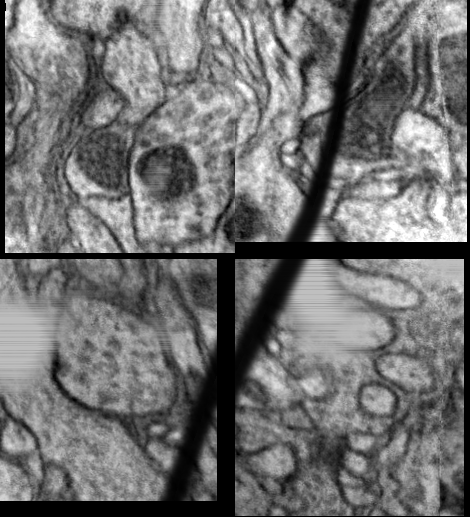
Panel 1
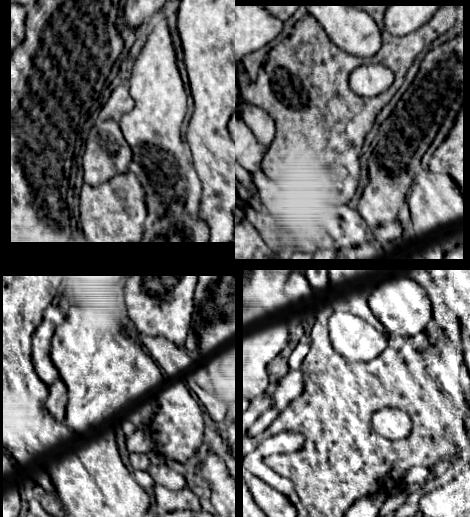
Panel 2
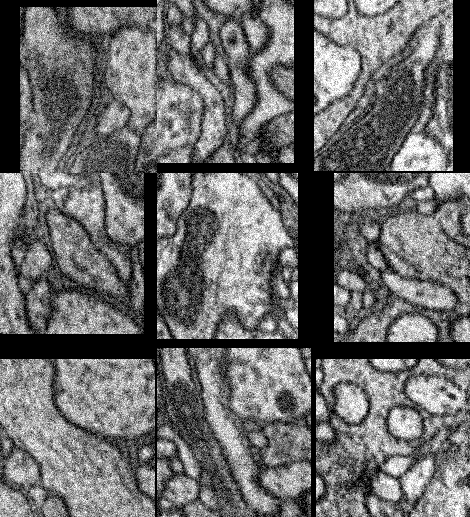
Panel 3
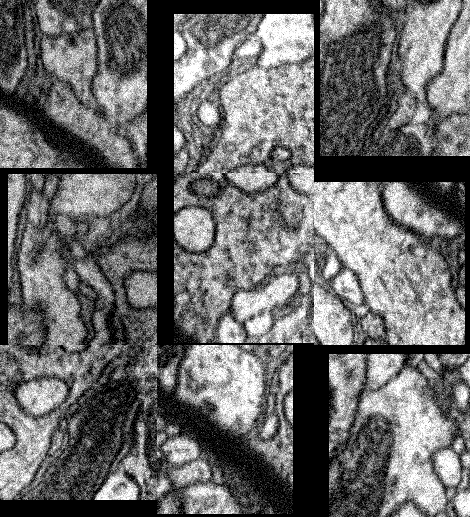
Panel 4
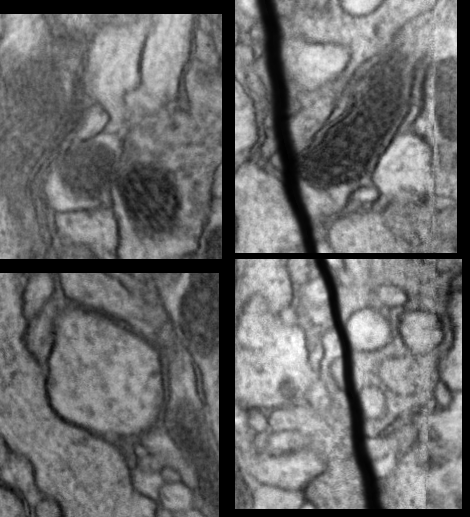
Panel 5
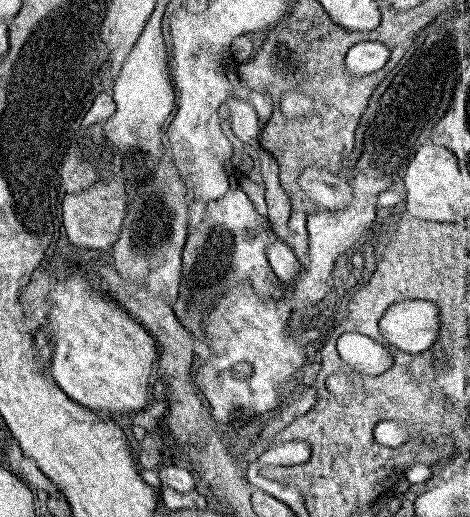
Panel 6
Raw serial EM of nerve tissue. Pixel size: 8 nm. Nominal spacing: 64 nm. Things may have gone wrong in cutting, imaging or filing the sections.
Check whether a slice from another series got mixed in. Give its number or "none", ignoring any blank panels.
none

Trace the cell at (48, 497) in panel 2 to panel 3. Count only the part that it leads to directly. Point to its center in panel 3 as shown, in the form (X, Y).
(54, 509)

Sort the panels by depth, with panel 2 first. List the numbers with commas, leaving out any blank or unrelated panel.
2, 6, 4, 5, 3, 1

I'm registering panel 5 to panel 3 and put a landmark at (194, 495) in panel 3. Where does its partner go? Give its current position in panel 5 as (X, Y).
(192, 505)

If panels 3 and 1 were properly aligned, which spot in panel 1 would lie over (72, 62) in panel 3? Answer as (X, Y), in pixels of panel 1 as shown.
(68, 52)

